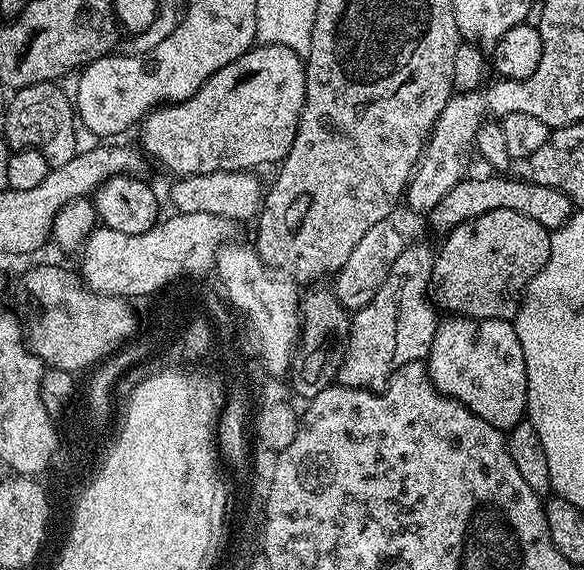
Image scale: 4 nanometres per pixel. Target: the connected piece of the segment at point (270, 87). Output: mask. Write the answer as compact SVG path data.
M257 44L231 64L212 71L187 100L162 104L143 119L140 149L150 154L173 176L210 174L216 170L252 171L253 166L280 163L289 155L297 135L301 109L305 103L305 62L302 55L286 46Z

